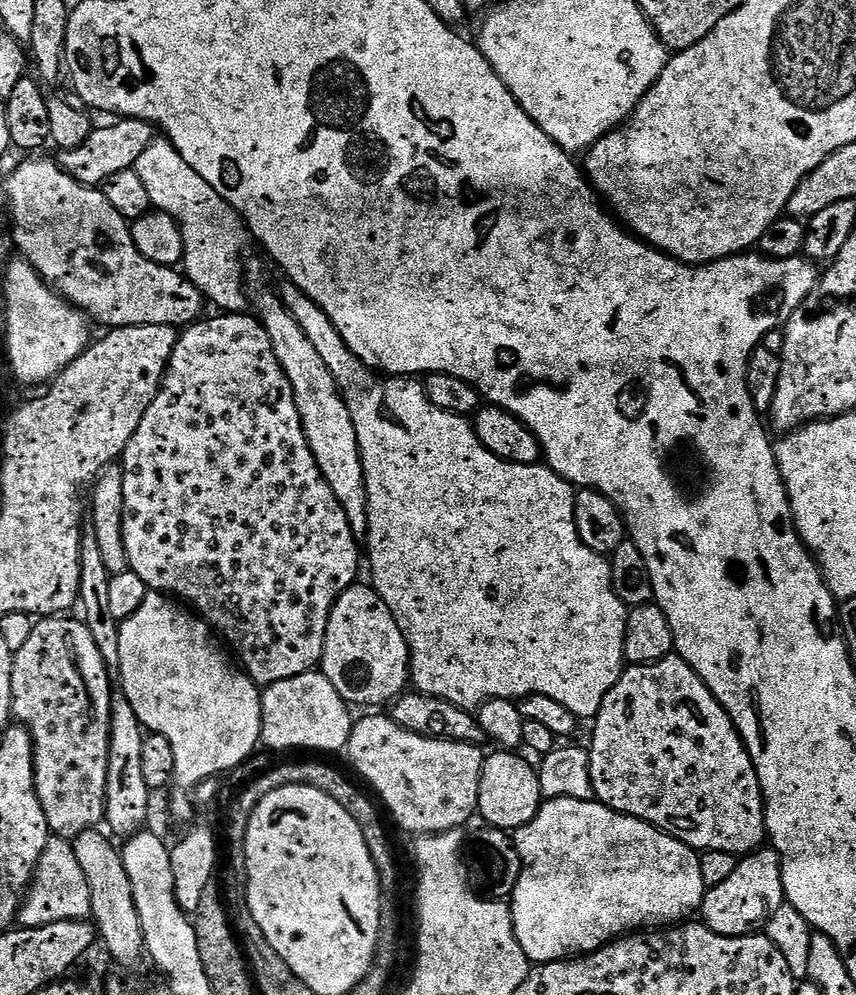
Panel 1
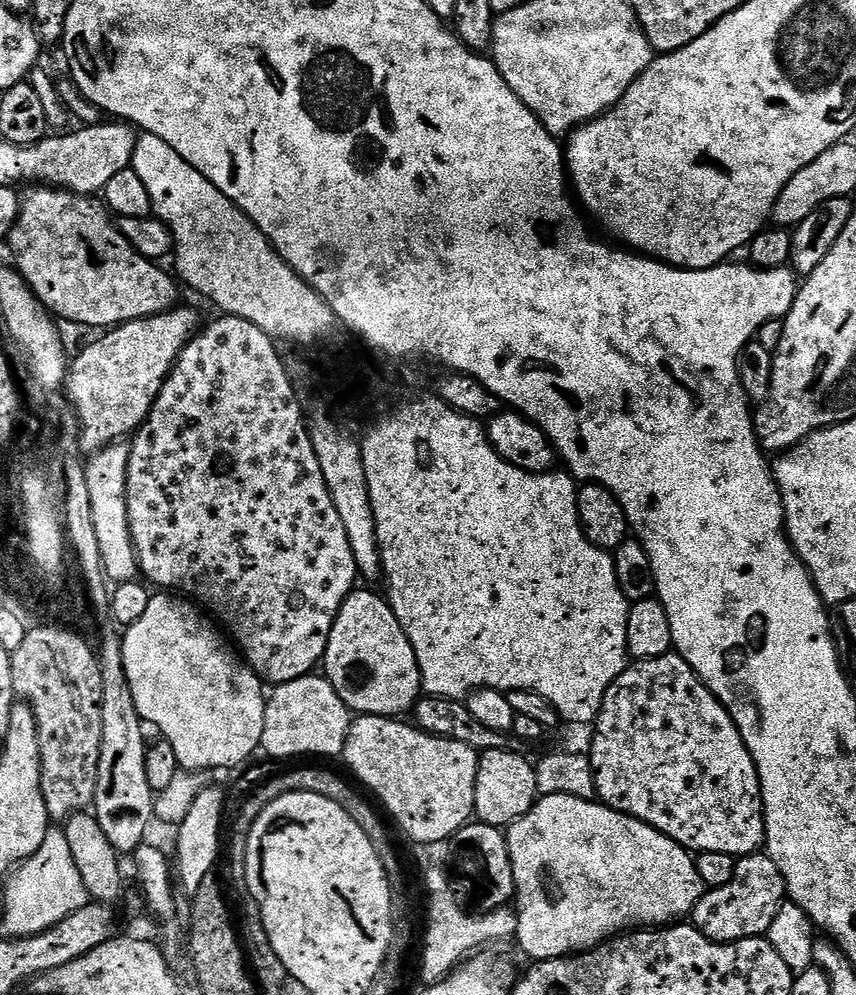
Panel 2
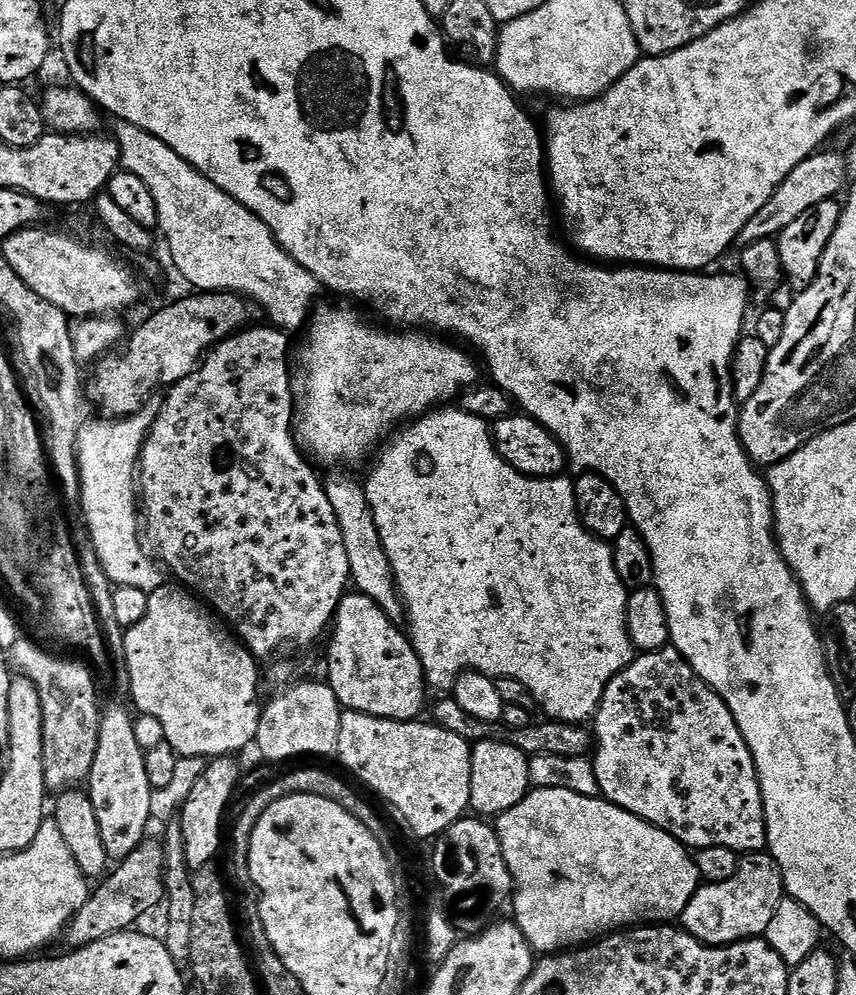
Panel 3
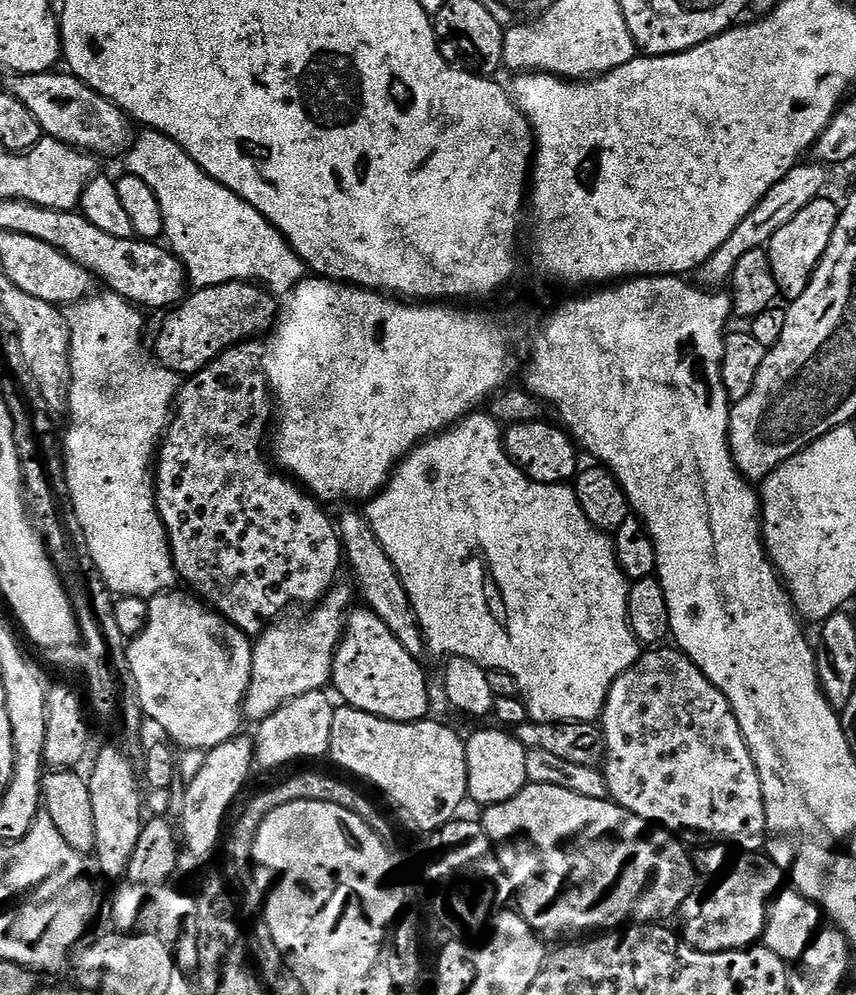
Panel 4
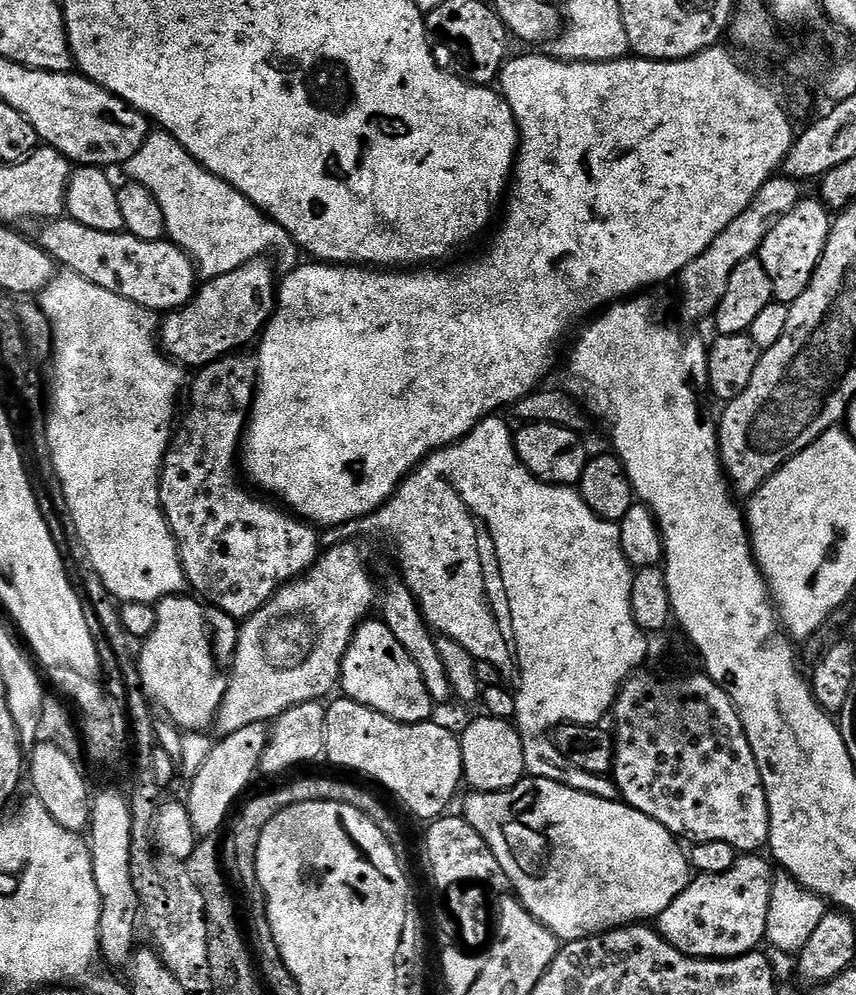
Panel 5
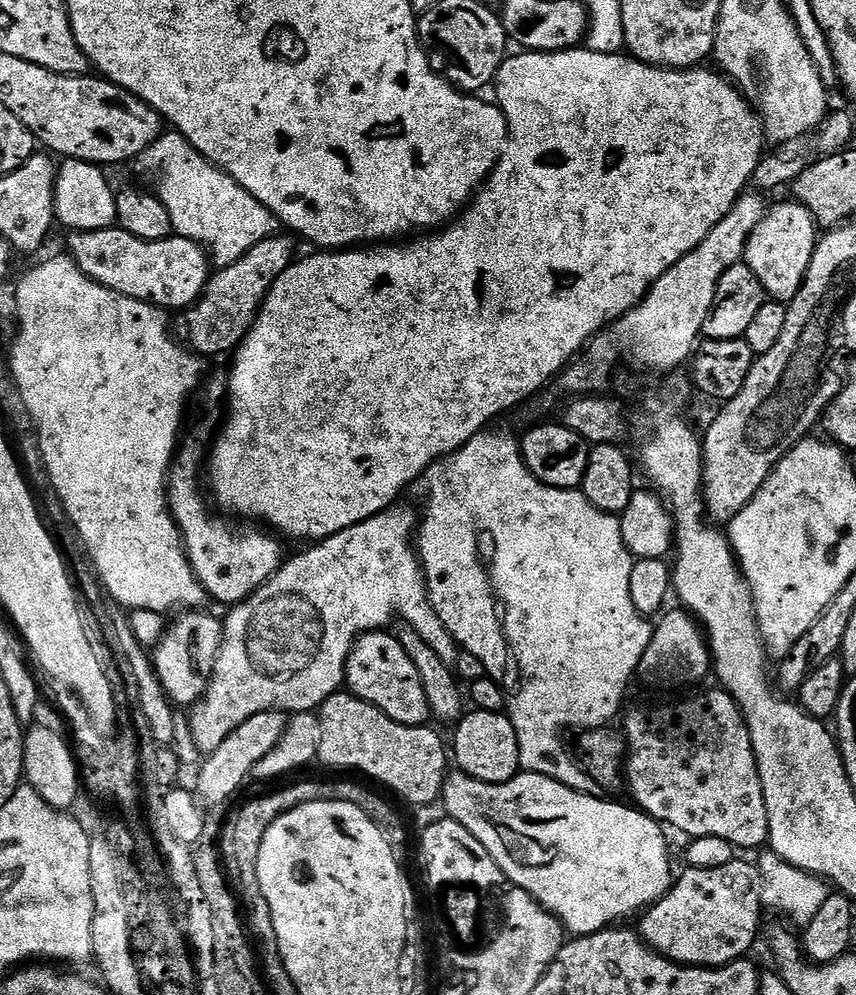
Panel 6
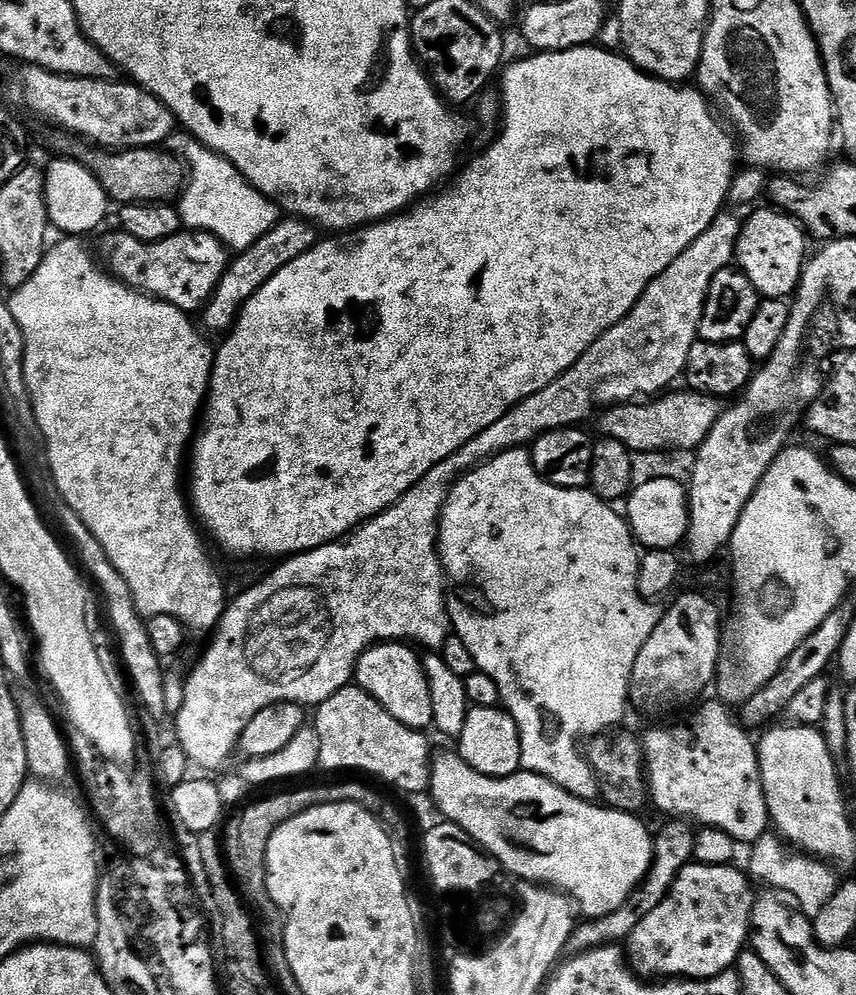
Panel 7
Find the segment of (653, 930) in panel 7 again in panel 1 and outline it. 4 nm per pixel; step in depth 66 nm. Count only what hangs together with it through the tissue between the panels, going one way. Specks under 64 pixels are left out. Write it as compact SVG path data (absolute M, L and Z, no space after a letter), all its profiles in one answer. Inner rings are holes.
M768 846L745 855L737 863L734 874L730 874L730 878L726 878L722 886L707 889L699 915L714 934L751 936L759 933L767 925L774 910L778 910L784 903L786 901L784 883L780 877L780 855L775 848Z

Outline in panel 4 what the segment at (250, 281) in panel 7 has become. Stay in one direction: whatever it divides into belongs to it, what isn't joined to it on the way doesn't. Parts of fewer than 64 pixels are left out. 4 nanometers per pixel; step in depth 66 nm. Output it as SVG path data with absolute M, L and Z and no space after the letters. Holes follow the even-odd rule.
M235 280L209 288L196 288L193 293L165 315L169 316L156 336L155 359L173 372L201 372L227 348L260 338L276 320L277 297L256 282Z

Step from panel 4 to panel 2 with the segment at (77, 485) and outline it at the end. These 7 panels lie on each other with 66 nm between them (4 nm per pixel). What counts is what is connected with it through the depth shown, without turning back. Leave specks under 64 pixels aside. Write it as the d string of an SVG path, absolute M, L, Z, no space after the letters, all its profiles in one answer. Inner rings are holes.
M124 442L109 444L107 448L101 448L91 457L87 465L86 481L90 488L90 506L93 507L93 522L95 533L98 536L98 546L101 552L101 562L104 574L109 581L123 582L134 580L138 576L138 557L136 547L132 544L132 531L128 525L128 453L129 445Z

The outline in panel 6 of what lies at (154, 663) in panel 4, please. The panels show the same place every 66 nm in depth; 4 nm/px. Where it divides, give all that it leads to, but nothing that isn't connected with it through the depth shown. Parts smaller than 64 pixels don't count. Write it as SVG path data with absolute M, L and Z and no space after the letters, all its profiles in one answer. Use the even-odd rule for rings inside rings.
M188 610L183 613L181 620L172 620L165 635L164 641L154 649L154 663L157 678L159 678L165 694L173 705L192 704L196 706L204 699L206 691L206 676L196 669L192 661L192 655L196 648L219 649L220 643L224 641L224 625L218 619L207 616L204 610Z

